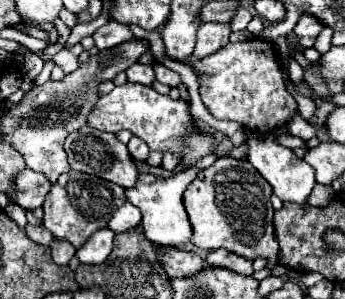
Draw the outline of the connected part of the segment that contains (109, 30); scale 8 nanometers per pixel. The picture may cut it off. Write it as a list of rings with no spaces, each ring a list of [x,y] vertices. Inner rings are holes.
[[[109,21],[109,23],[105,23],[103,27],[99,27],[93,33],[93,39],[95,39],[95,45],[99,49],[111,49],[111,47],[117,47],[117,45],[121,45],[125,41],[135,39],[135,35],[131,33],[129,25],[123,25],[123,23],[117,23],[117,21]]]

